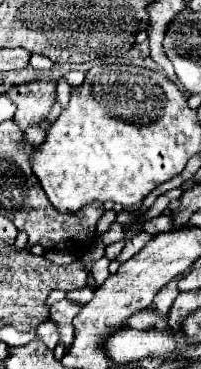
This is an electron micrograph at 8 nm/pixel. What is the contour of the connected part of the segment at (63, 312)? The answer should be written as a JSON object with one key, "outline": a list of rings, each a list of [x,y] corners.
{"outline":[[[59,300],[51,306],[51,320],[55,322],[59,330],[59,342],[65,346],[65,350],[71,346],[71,340],[75,338],[73,330],[73,318],[81,310],[81,304],[75,304],[71,300]]]}

